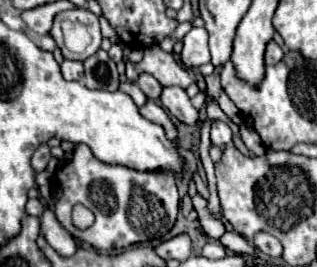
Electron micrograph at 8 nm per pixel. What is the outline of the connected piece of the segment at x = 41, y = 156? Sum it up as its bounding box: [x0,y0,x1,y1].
[32,143,50,173]

